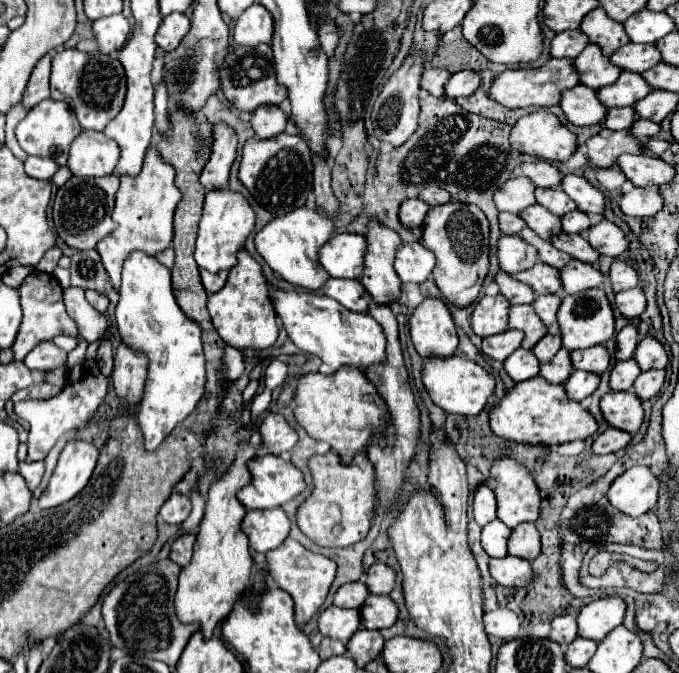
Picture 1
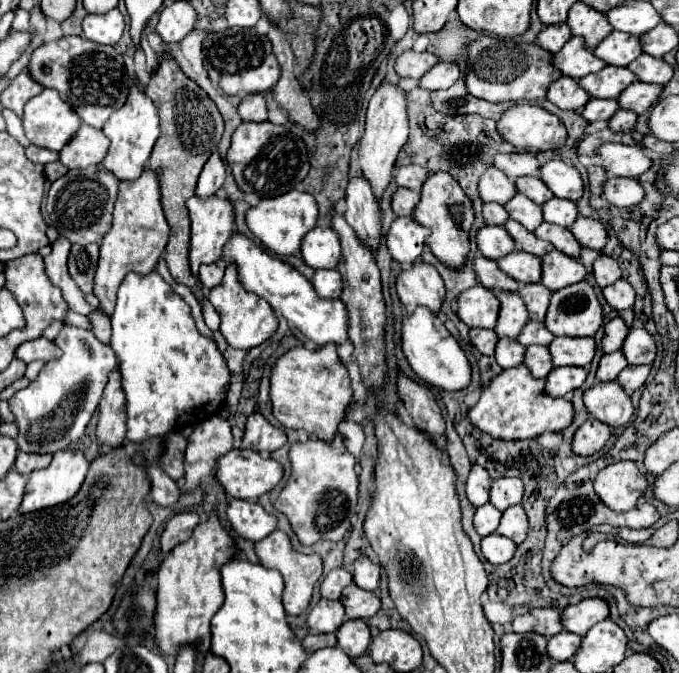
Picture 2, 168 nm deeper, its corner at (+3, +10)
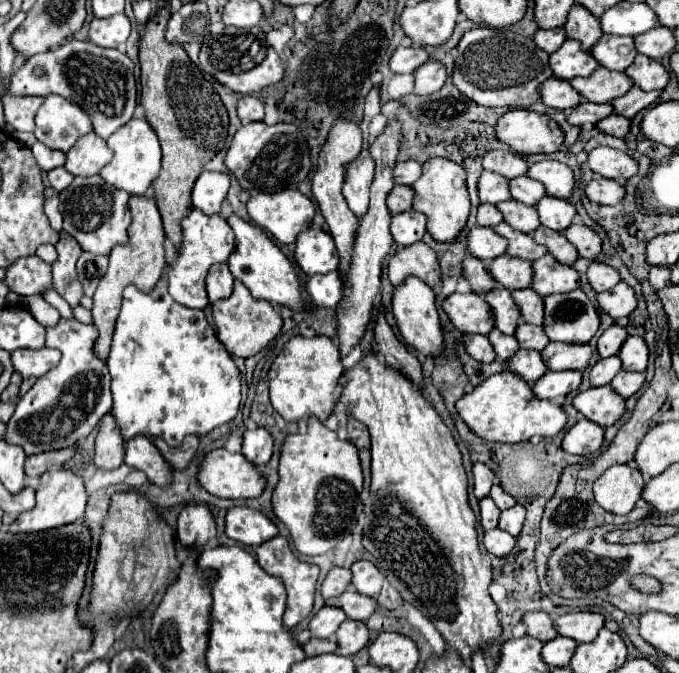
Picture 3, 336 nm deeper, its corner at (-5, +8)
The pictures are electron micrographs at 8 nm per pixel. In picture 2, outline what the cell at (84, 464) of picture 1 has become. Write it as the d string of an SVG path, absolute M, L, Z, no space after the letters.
M65 449L61 453L55 453L53 461L49 463L49 467L35 469L31 473L29 483L25 487L25 497L23 497L23 503L21 503L19 511L21 513L31 513L31 511L41 511L41 509L47 509L47 507L61 505L61 503L69 501L71 497L75 497L79 493L81 483L85 481L87 469L89 469L89 465L87 465L87 461L85 461L81 451Z

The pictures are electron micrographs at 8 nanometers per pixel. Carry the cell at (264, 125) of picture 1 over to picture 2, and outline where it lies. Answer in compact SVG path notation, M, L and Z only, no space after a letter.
M247 95L245 99L241 99L239 107L237 107L239 115L243 121L267 121L267 105L265 99L261 95Z

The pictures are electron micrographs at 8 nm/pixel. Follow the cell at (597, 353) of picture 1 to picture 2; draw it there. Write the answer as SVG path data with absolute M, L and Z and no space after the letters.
M555 337L549 345L553 365L577 365L585 367L595 355L595 341L589 337Z

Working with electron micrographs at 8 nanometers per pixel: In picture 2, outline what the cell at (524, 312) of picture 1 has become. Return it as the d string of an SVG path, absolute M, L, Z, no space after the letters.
M495 291L495 297L501 303L501 307L499 307L499 319L497 319L497 325L495 325L495 333L499 337L515 339L517 333L527 323L529 313L527 313L521 297L517 297L517 293Z

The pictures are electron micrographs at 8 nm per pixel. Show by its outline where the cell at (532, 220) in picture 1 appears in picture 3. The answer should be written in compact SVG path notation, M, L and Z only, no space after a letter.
M511 199L511 201L497 203L497 207L499 207L499 211L503 213L505 221L507 221L511 227L515 227L517 231L523 231L523 233L529 233L529 235L531 235L531 233L541 225L539 215L537 215L537 209L521 203L521 201Z

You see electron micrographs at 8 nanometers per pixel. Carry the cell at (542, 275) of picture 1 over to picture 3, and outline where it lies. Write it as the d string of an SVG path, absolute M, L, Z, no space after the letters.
M501 255L487 265L493 279L507 289L525 289L533 283L533 263L511 255Z

